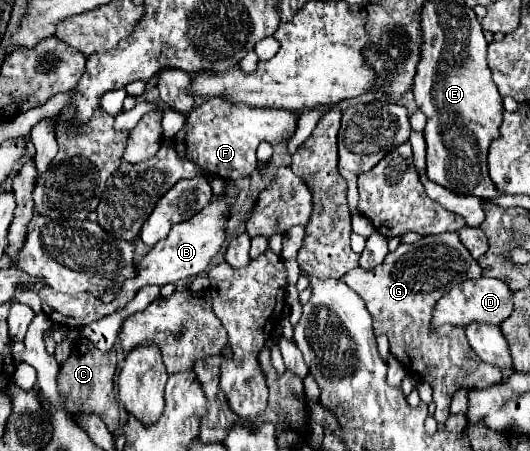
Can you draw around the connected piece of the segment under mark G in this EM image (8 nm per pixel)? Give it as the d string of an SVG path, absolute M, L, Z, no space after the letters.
M457 233L427 235L413 245L401 243L397 251L389 253L375 269L353 269L343 275L343 283L365 301L373 317L373 333L385 333L393 347L393 355L409 369L409 373L415 373L433 387L433 401L437 405L435 419L441 425L449 417L449 403L457 389L487 389L501 381L501 369L483 363L471 347L467 347L463 327L443 325L431 329L433 307L443 293L467 279L479 277L481 267L459 241Z

